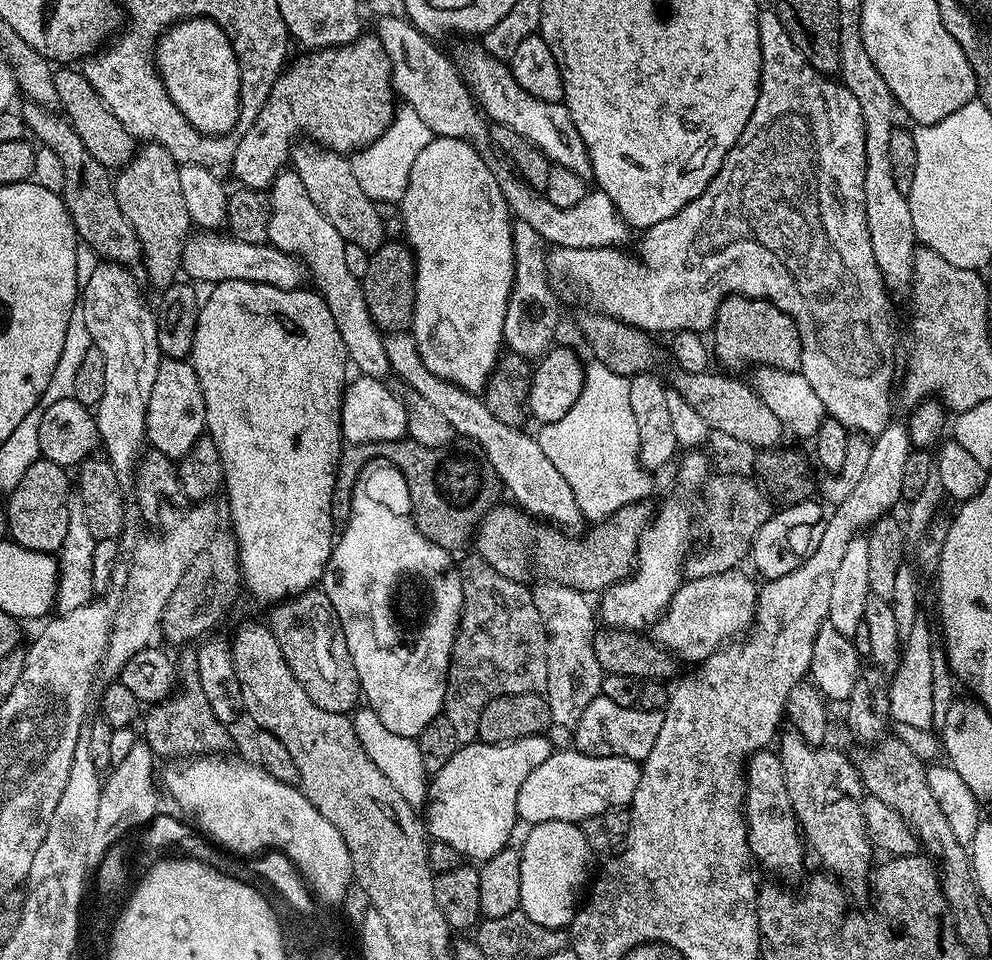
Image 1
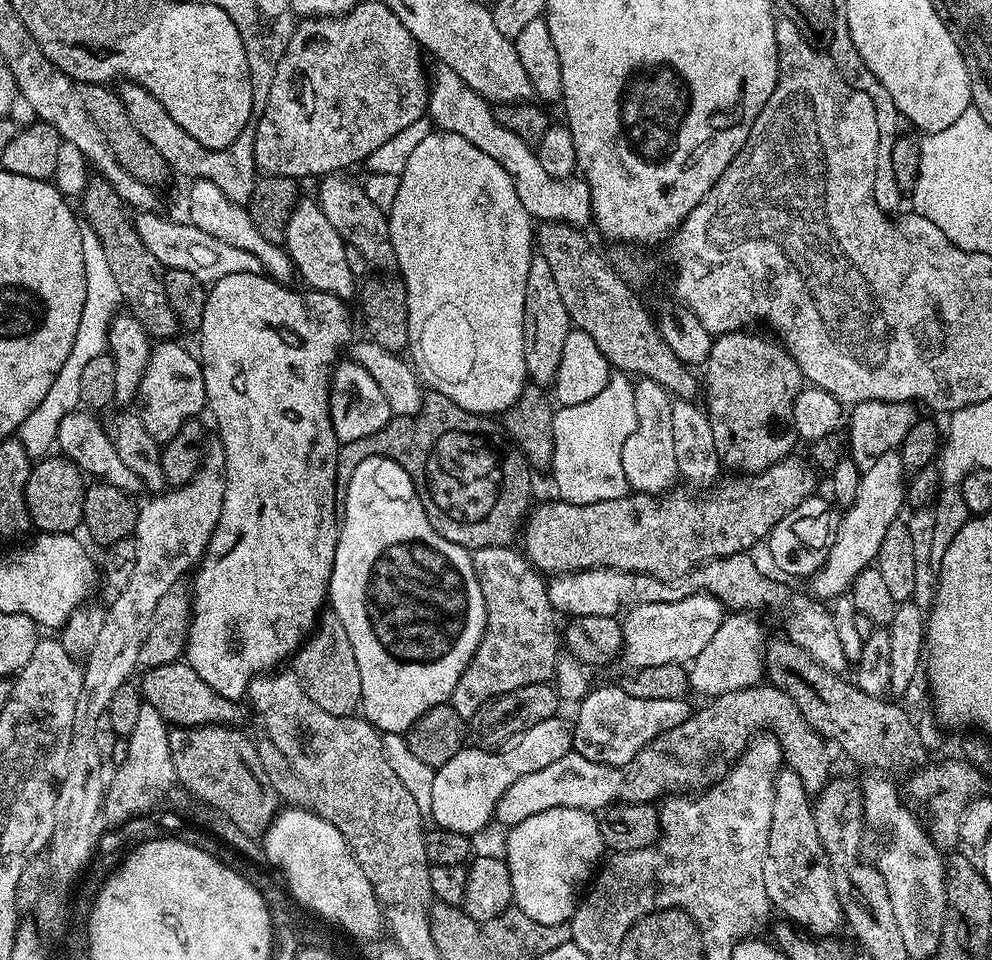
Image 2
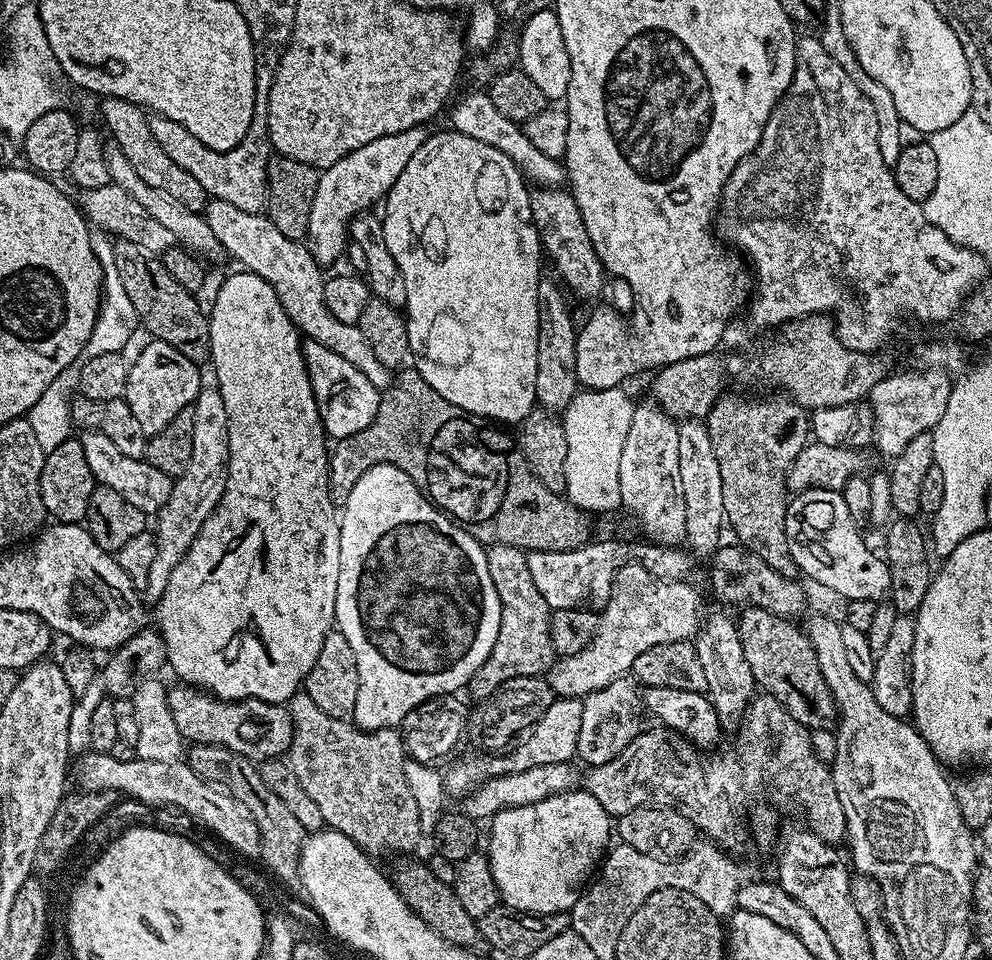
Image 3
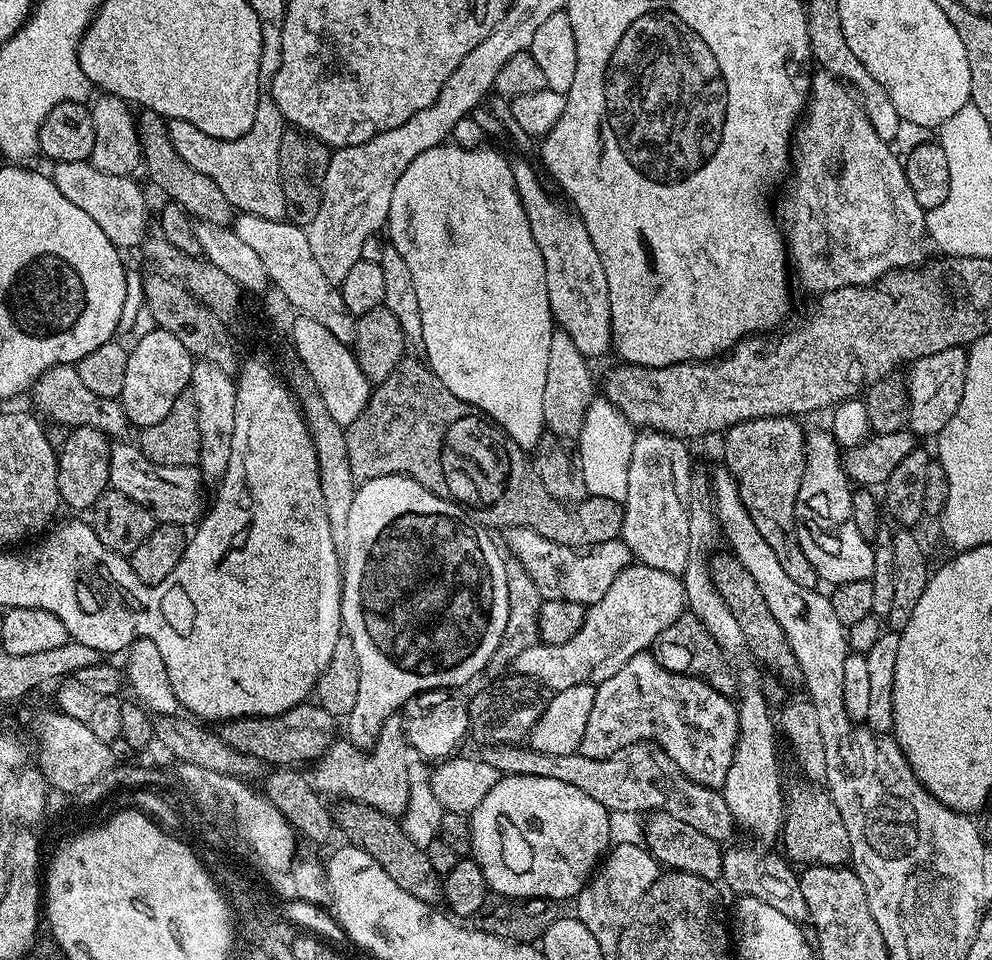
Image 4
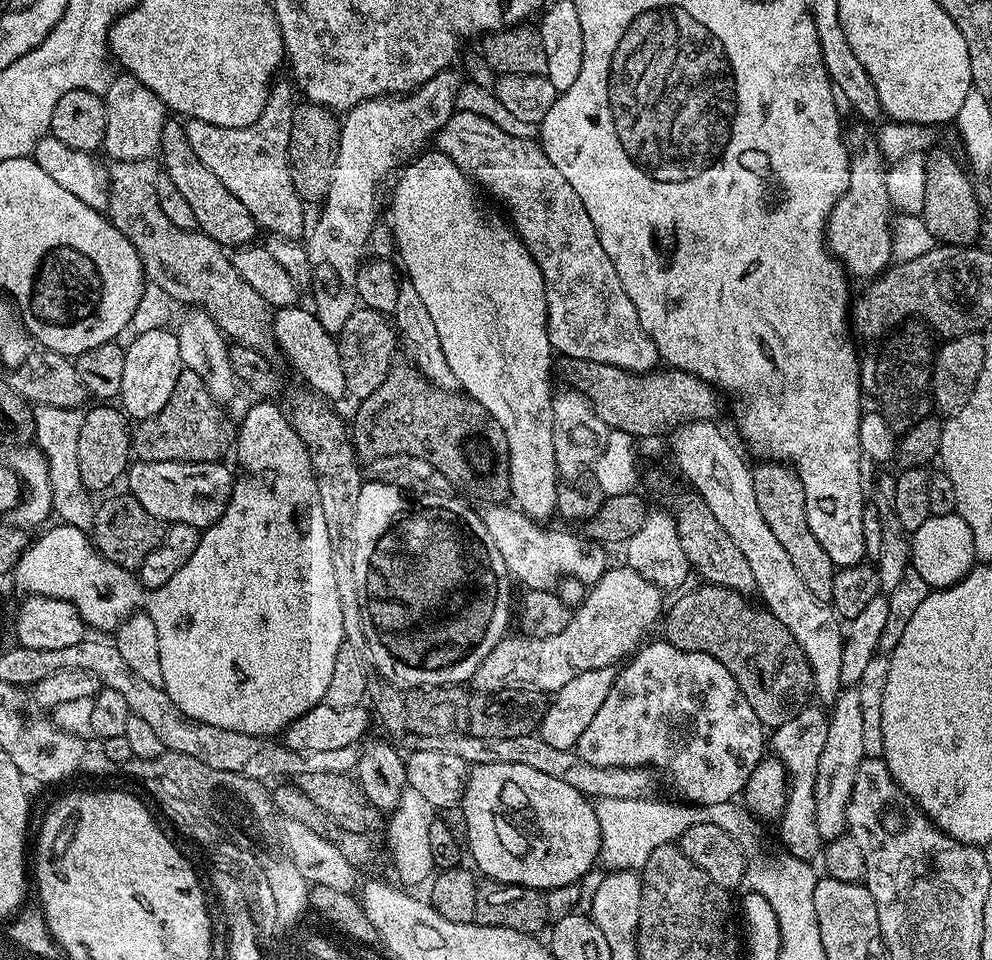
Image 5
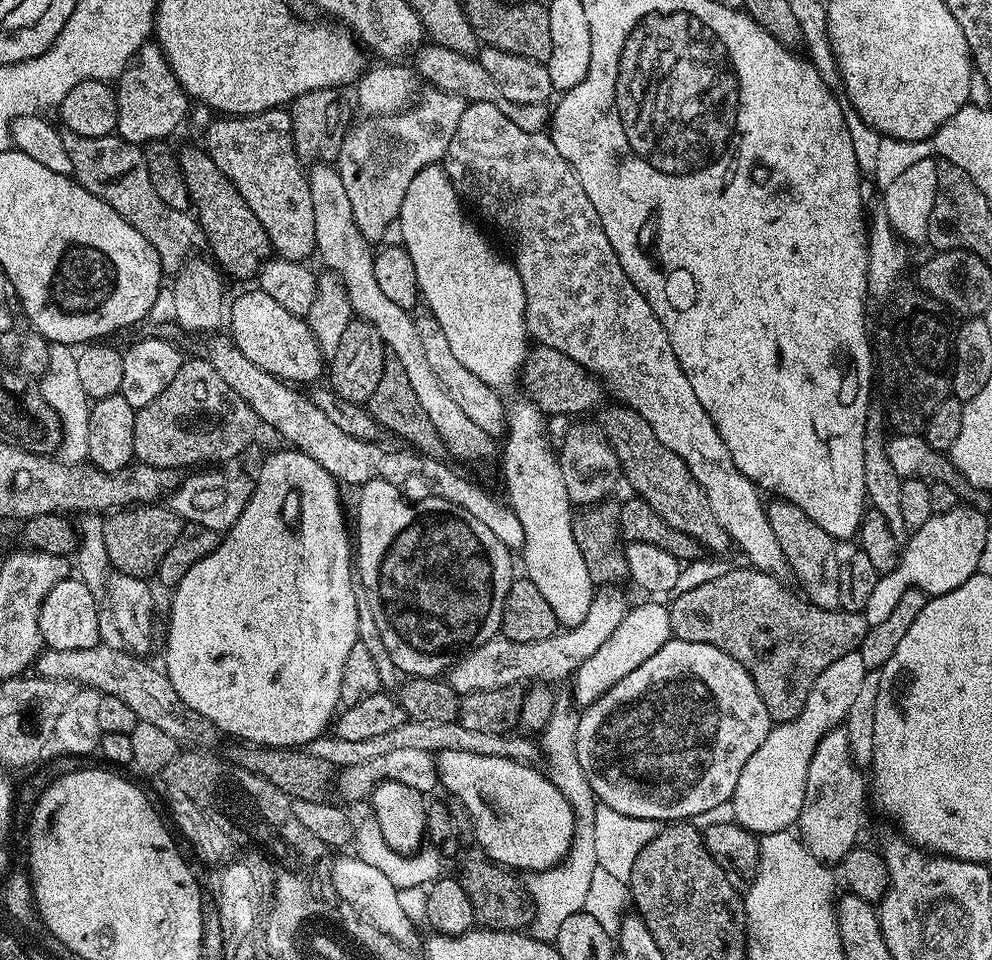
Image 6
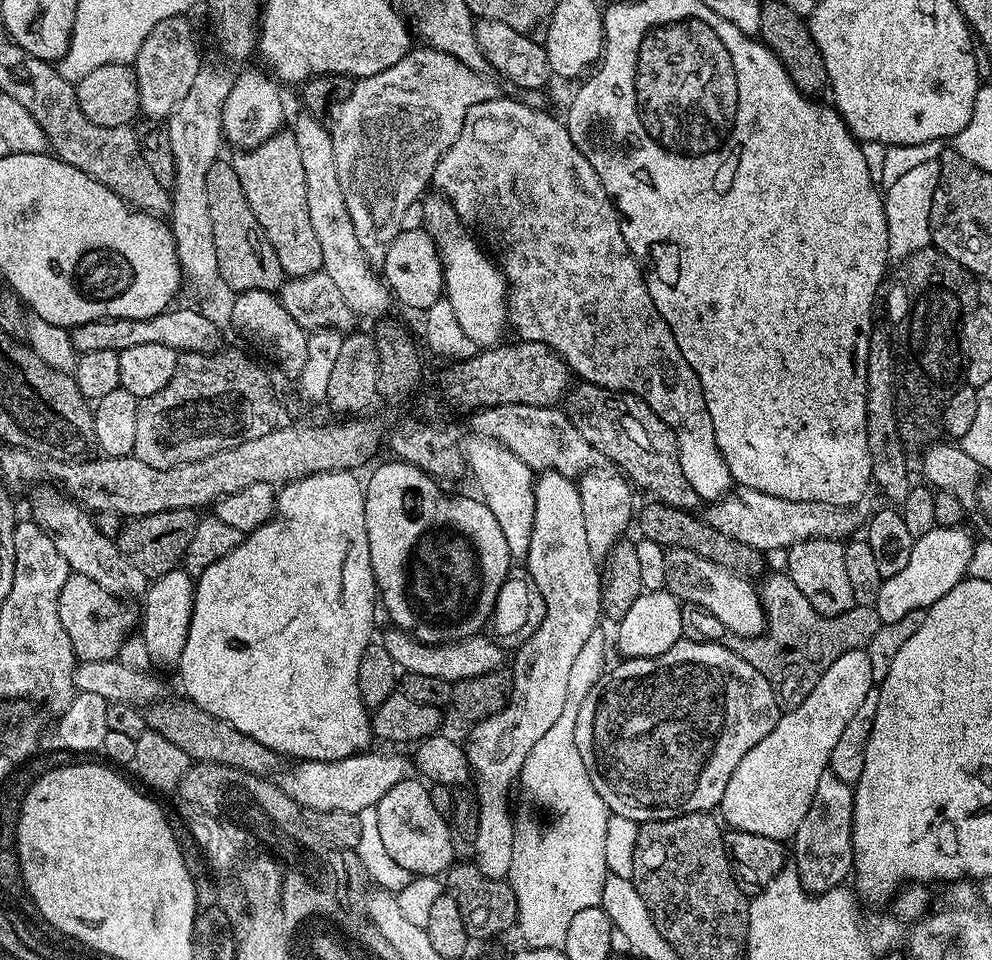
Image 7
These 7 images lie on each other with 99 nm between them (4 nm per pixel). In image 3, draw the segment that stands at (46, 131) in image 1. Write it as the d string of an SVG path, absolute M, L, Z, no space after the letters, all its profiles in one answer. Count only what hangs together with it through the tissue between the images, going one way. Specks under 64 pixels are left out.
M119 240L115 243L115 266L121 275L122 286L140 318L139 325L146 328L147 335L181 350L197 364L203 363L203 359L205 361L209 357L209 324L205 309L202 310L196 300L198 298L174 281L159 257L132 242Z

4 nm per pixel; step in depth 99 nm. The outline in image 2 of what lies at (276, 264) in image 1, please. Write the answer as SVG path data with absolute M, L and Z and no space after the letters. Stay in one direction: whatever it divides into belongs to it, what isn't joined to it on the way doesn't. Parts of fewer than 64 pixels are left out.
M141 212L134 220L137 233L145 243L146 250L154 254L159 267L167 270L186 270L186 274L194 274L198 282L206 286L217 284L230 274L261 274L262 269L258 258L249 251L230 246L211 234L206 234L198 226L189 222L179 224L176 220L163 220L156 212Z

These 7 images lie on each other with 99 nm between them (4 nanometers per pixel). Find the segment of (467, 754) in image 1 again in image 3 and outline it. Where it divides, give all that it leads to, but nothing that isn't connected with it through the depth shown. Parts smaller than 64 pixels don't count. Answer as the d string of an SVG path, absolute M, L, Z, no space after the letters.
M575 696L553 699L546 714L542 714L542 718L538 718L538 722L534 722L523 737L515 741L511 750L503 754L480 754L477 755L480 756L477 760L460 760L452 769L447 769L444 772L445 793L449 797L460 798L469 790L477 788L481 780L489 780L518 770L530 770L534 766L569 763L576 756L578 734L582 731L583 705L583 699Z

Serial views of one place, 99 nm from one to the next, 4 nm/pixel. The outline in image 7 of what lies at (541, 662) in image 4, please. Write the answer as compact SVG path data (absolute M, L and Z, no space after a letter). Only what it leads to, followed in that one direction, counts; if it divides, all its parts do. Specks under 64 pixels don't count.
M391 631L382 637L382 643L392 661L396 663L397 669L404 672L430 674L433 678L455 682L481 676L487 672L499 672L506 664L505 649L484 634L467 636L461 640L449 640L447 644L422 644L407 632Z

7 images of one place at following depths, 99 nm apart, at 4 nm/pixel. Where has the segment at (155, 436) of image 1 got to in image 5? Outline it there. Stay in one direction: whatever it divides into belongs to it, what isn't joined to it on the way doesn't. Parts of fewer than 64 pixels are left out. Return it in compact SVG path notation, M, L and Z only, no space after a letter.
M167 327L136 334L132 338L124 348L126 367L122 373L118 404L125 416L139 422L158 414L158 410L170 402L170 394L174 394L174 385L178 383L178 374L184 368L184 363L182 353L178 351L176 333Z

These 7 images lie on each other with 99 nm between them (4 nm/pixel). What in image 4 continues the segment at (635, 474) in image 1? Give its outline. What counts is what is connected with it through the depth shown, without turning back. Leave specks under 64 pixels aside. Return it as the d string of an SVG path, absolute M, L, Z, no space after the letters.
M603 398L593 399L586 410L582 430L578 437L578 475L588 491L588 496L610 498L623 502L626 498L626 474L630 470L630 453L634 450L637 433L617 408Z

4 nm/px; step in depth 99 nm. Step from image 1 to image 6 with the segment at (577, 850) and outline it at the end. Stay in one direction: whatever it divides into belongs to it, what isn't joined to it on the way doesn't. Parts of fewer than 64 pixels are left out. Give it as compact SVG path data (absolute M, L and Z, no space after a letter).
M442 750L435 753L435 757L440 775L439 787L445 788L449 797L456 796L462 800L473 820L476 844L493 864L520 874L531 874L554 867L568 855L576 829L576 815L558 786L554 786L541 769L539 772L539 767L510 758L469 754L464 750Z

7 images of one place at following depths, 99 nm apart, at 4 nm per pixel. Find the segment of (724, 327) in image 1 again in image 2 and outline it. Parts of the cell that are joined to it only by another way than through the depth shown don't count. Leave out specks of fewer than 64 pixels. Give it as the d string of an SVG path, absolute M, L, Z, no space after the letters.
M756 330L723 332L715 337L710 354L702 365L702 384L705 389L708 387L706 413L714 430L714 447L718 449L721 465L740 474L765 472L793 451L792 443L797 443L798 437L791 425L792 404L797 392L806 384L798 362L794 362L779 339L752 331Z

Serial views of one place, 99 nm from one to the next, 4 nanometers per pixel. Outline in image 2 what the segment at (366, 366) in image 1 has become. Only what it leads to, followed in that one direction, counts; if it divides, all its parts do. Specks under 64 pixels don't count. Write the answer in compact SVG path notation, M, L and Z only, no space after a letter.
M301 199L289 216L285 228L284 248L298 276L308 283L307 287L313 292L329 292L348 302L357 295L357 277L350 274L350 266L346 263L346 250L344 239L330 226L326 214L322 214L319 203L315 199Z

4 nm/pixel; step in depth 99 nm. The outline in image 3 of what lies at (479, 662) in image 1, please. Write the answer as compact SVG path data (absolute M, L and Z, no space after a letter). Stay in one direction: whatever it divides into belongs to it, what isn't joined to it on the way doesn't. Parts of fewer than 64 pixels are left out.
M489 544L486 551L490 578L494 578L498 602L502 602L502 622L498 626L498 638L494 642L494 650L490 650L490 658L486 658L486 662L474 670L466 685L466 692L476 702L490 698L490 694L494 694L502 682L510 682L510 678L544 676L554 663L550 642L550 618L554 610L546 598L542 598L538 586L534 586L528 553L522 548L505 544Z

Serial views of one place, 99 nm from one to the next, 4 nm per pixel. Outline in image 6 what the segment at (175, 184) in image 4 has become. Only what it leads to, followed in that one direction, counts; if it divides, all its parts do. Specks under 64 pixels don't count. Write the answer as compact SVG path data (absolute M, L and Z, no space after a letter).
M181 147L178 155L180 169L192 199L194 216L199 221L207 247L212 247L211 259L225 277L248 280L252 276L253 279L261 266L273 255L272 243L266 230L262 230L262 222L258 222L258 214L254 214L254 210L246 206L246 198L242 198L234 182L230 182L230 178L226 178L226 174L222 174L222 170L214 166L214 158L210 158L203 147Z

